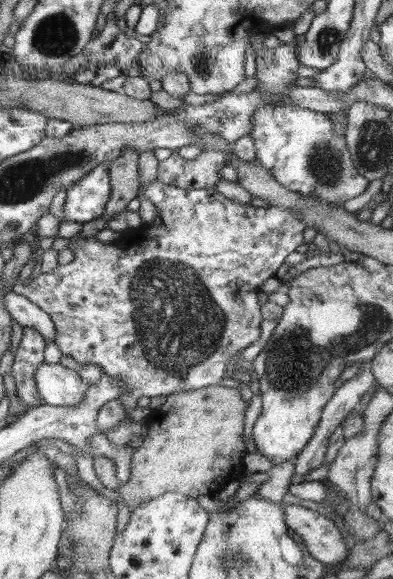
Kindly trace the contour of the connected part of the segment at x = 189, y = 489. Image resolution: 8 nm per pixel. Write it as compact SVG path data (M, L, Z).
M213 385L199 390L183 391L166 396L166 402L147 415L148 436L131 455L128 481L118 489L119 496L132 512L138 503L154 499L168 491L180 492L194 499L202 495L214 497L230 481L241 482L246 472L246 448L243 438L244 412L249 403L238 388Z

